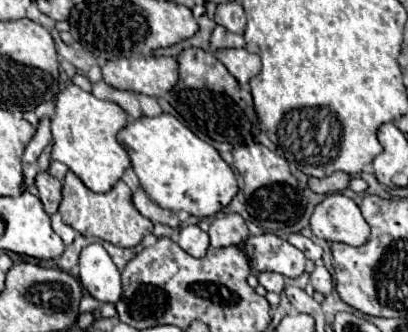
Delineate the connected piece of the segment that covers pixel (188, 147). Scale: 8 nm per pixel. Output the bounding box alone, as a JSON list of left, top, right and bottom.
[117,114,239,218]

